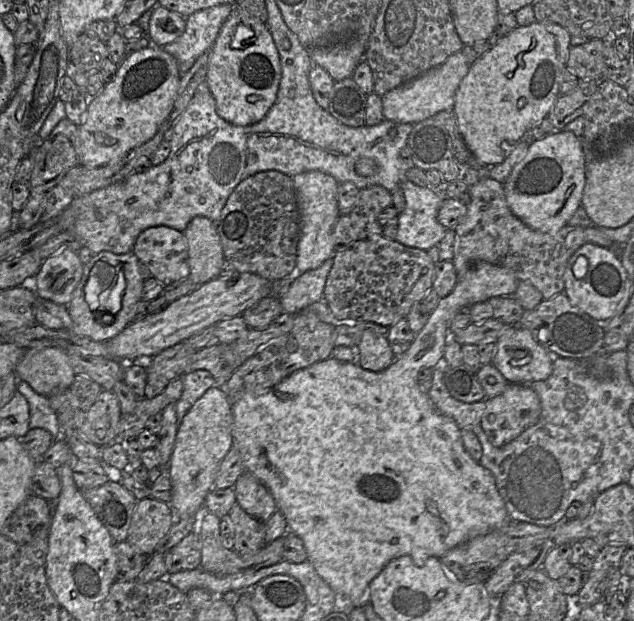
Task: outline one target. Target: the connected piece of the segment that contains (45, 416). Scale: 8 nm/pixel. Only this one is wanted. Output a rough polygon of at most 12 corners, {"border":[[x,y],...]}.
{"border":[[23,380],[16,391],[29,404],[29,429],[44,429],[54,439],[61,426],[49,397]]}

